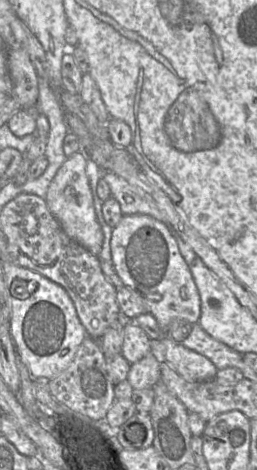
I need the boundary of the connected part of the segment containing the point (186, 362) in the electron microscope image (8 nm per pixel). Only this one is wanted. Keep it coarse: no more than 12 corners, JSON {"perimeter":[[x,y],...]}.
{"perimeter":[[169,336],[152,352],[190,382],[215,378],[216,366]]}

